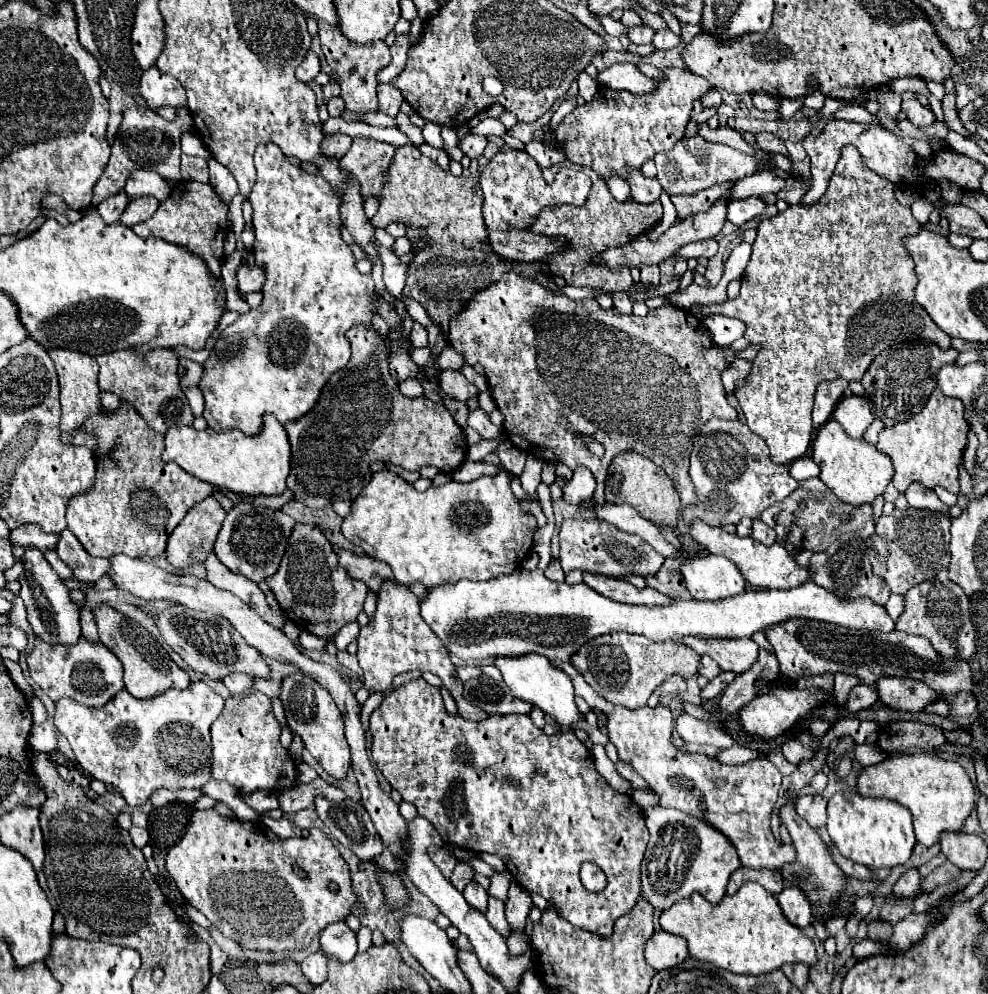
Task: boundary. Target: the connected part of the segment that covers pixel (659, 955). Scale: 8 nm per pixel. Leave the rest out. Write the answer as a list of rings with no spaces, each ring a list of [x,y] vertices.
[[[660,929],[648,939],[648,943],[644,947],[644,957],[646,957],[648,965],[656,971],[670,969],[688,957],[686,941],[682,937],[676,937],[672,933],[666,933]]]

